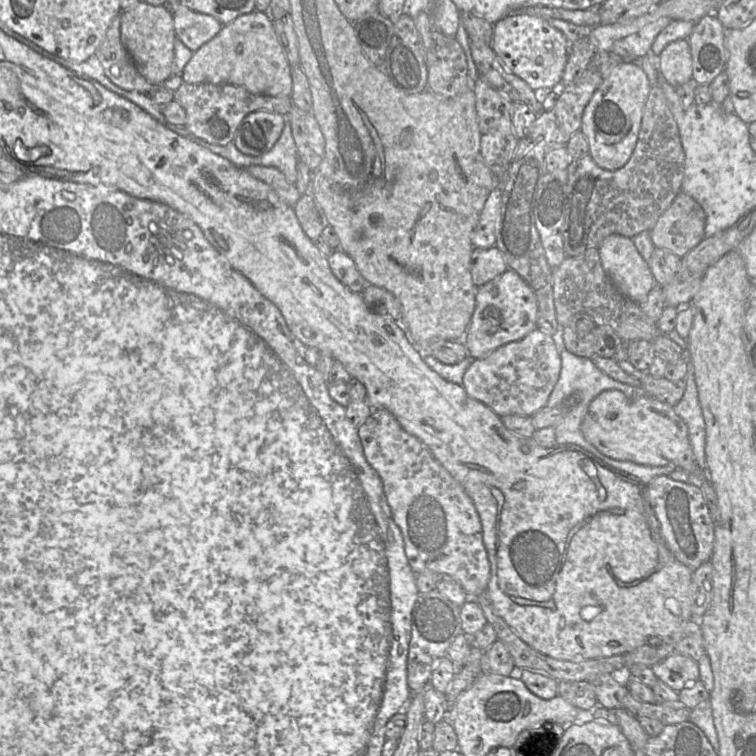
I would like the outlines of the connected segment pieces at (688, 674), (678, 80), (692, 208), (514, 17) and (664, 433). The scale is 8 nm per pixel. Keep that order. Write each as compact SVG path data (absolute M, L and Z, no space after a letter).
M677 652L651 668L659 680L677 692L700 680L698 662Z
M678 39L667 44L657 56L657 66L662 77L673 87L693 81L688 40Z
M680 191L649 231L655 247L683 257L704 238L706 214L691 196Z
M510 14L494 24L492 48L505 67L537 93L560 86L570 49L565 35L548 20L528 14Z
M617 389L601 392L591 401L588 412L581 423L581 432L587 441L610 458L647 466L674 464L691 474L696 481L706 477L706 470L699 468L694 457L686 423L676 414L674 407L649 395L631 400Z

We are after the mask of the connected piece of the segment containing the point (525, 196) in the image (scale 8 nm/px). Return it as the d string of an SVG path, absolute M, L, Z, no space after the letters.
M596 50L581 77L574 84L563 86L563 91L555 106L551 110L539 113L534 123L528 129L526 135L519 139L515 155L505 176L500 179L501 181L497 181L501 182L502 200L499 217L496 221L495 246L501 251L508 265L508 269L518 273L518 275L520 275L535 292L538 301L537 327L550 336L556 332L559 325L556 319L554 305L552 268L546 260L545 251L534 221L535 197L543 182L543 177L548 173L545 165L545 155L551 146L566 146L571 136L580 130L583 111L594 92L608 76L610 70L620 63L637 60L638 59L635 58L623 58L610 51Z

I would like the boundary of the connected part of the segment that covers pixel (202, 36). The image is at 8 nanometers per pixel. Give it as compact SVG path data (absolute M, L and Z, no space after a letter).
M190 9L173 11L175 34L195 52L221 30L223 24L214 16Z

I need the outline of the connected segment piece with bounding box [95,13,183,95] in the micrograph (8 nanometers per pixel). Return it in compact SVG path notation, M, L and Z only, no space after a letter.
M121 13L111 22L95 55L101 62L107 77L125 90L151 95L160 87L175 91L183 83L181 75L173 75L162 85L153 85L139 73L121 40Z

